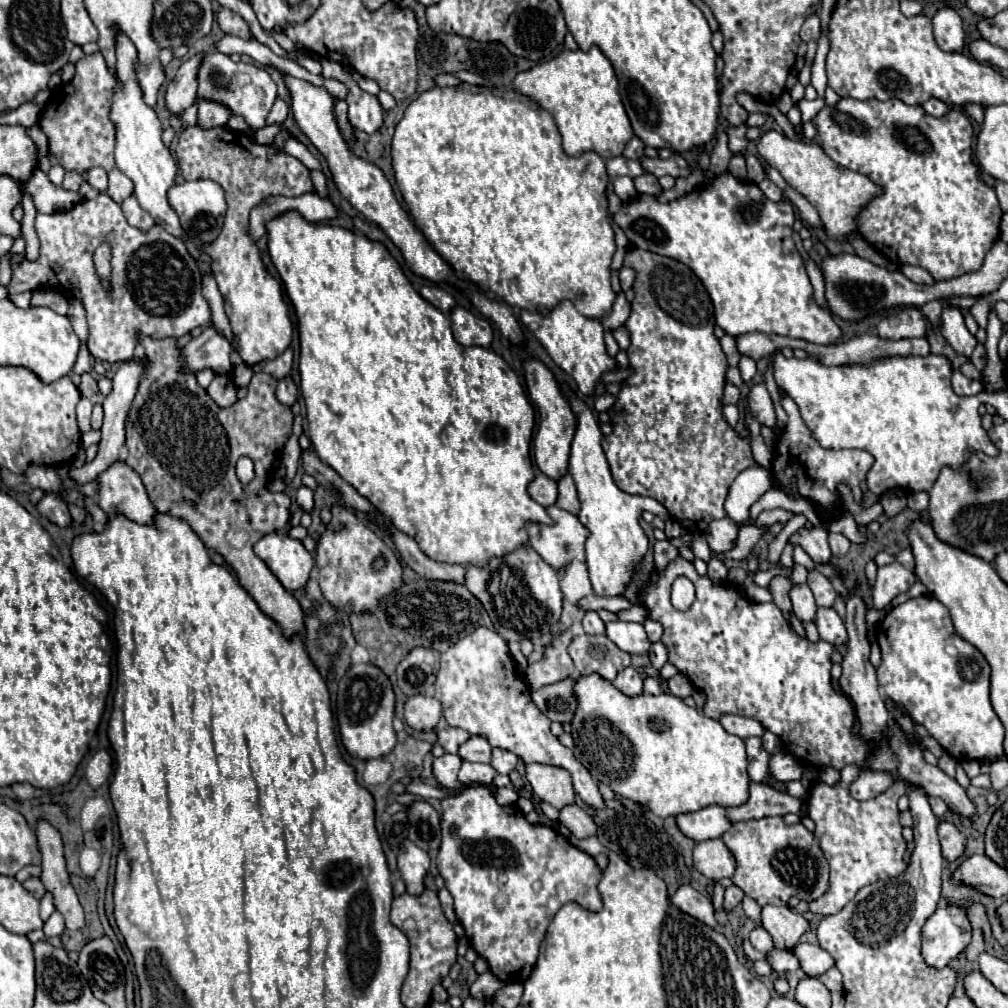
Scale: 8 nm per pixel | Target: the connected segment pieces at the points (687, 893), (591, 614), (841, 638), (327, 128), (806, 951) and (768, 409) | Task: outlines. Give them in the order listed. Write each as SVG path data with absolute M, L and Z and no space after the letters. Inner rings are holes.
M682 885L682 887L674 893L672 903L674 903L680 911L696 917L698 921L702 921L702 923L706 923L706 925L710 925L710 927L716 927L716 925L718 925L718 923L716 923L716 913L714 913L712 901L710 901L706 895L702 895L700 891L696 891L694 887L690 887L690 885Z
M586 611L584 619L582 619L582 627L588 635L602 635L606 633L606 625L604 621L600 619L600 615L596 611Z
M820 607L818 615L816 615L816 627L818 633L822 637L822 641L832 643L834 647L840 647L844 643L848 643L848 631L844 627L844 621L840 619L840 615L830 607Z
M286 77L286 83L288 83L288 89L292 93L292 113L296 117L296 123L308 135L308 139L312 141L312 145L328 159L330 171L334 175L334 183L338 185L342 197L346 197L360 213L364 213L370 221L378 223L384 229L384 233L400 247L400 251L402 251L408 267L416 275L426 277L426 279L436 281L436 283L438 281L452 281L452 283L458 283L460 287L464 287L464 283L456 279L456 275L444 263L444 259L434 249L428 247L424 235L410 223L406 211L394 199L394 191L392 191L388 179L384 177L384 173L376 165L372 165L372 163L368 163L364 159L358 159L348 149L346 139L340 135L338 125L334 123L334 115L332 115L334 97L326 89L314 87L312 83L302 81L302 79Z
M800 943L794 949L794 955L800 961L800 967L806 975L810 977L818 977L828 971L830 967L834 967L834 959L832 955L828 955L828 951L824 951L818 945L810 945L810 943Z
M758 383L750 389L750 411L752 411L752 417L760 423L760 425L766 425L770 427L772 431L780 433L778 431L778 425L776 425L776 413L774 413L774 405L772 405L772 397L766 389L764 383Z

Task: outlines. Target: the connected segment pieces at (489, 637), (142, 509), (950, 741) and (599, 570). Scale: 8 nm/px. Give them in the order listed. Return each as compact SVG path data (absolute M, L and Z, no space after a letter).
M478 627L474 633L466 635L442 653L434 687L434 697L442 703L444 717L450 727L460 727L470 735L484 735L492 747L512 751L524 763L544 763L566 769L572 775L574 791L582 801L596 809L604 807L598 783L576 759L574 751L564 747L560 739L552 735L552 721L532 703L524 673L518 671L518 665L508 651L508 643L494 629Z
M124 461L112 463L96 477L98 505L106 513L122 513L136 523L152 523L156 509L152 507L144 483Z
M924 595L918 599L908 599L906 603L894 607L882 619L882 631L878 635L878 643L882 649L882 665L878 667L878 683L886 697L894 703L902 705L914 723L920 723L928 729L928 733L944 747L948 755L956 761L978 759L988 761L1004 755L1004 727L990 705L990 665L984 655L958 637L954 631L948 609L932 595Z
M570 391L564 393L570 397L572 409L578 415L578 429L570 451L570 473L578 489L578 499L582 503L578 519L592 533L586 541L586 565L590 571L590 583L596 595L616 597L628 589L636 569L642 565L642 559L648 553L648 537L638 525L638 517L642 515L644 509L664 509L664 507L658 505L656 499L628 495L616 487L602 451L602 433L596 417L582 401L574 399Z

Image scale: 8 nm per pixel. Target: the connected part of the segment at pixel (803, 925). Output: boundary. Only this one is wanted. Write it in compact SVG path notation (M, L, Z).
M766 905L762 907L762 927L770 933L776 949L792 949L808 931L810 923L804 915L786 905Z

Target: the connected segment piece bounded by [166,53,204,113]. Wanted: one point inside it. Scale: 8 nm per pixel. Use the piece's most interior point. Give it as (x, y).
(181, 92)

